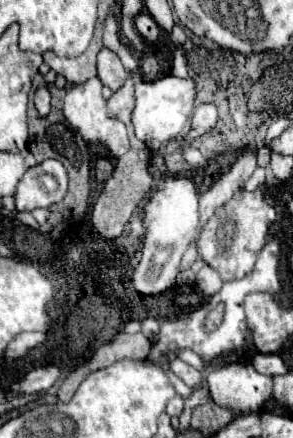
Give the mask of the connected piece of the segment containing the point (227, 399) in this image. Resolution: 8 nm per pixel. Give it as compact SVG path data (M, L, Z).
M233 362L207 374L207 388L215 404L229 408L235 416L259 410L271 398L273 378L255 372L251 364Z

